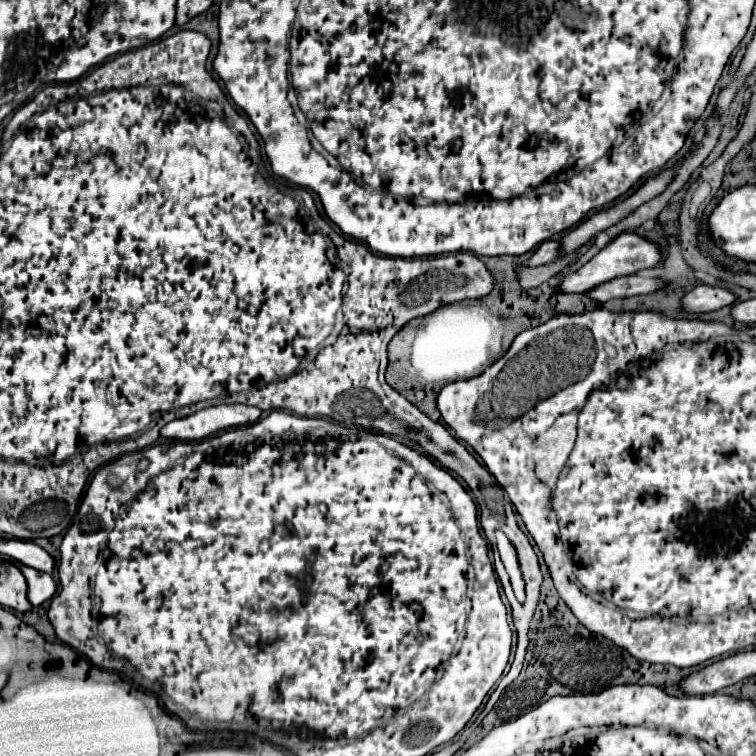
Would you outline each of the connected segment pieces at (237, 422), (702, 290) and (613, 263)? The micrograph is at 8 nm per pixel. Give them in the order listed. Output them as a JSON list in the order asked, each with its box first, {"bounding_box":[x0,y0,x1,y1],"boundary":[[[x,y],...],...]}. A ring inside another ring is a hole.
[{"bounding_box":[162,404,262,440],"boundary":[[[220,404],[202,408],[186,418],[174,420],[162,428],[162,436],[170,440],[202,440],[216,432],[254,424],[262,416],[260,408],[248,404]]]},{"bounding_box":[682,284,738,312],"boundary":[[[698,284],[692,292],[688,292],[684,296],[682,306],[688,312],[712,312],[712,310],[720,310],[724,306],[730,306],[736,300],[738,300],[736,294],[726,288]]]},{"bounding_box":[560,232,662,292],"boundary":[[[622,232],[620,236],[616,236],[604,250],[600,250],[588,264],[584,264],[580,270],[576,270],[574,274],[568,274],[560,286],[562,292],[588,292],[604,282],[610,282],[614,278],[620,276],[632,276],[638,274],[640,270],[646,268],[654,268],[656,264],[660,264],[662,254],[660,254],[660,246],[634,234],[634,232]]]}]

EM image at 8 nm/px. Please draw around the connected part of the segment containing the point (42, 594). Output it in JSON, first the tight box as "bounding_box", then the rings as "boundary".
{"bounding_box":[20,566,56,606],"boundary":[[[20,566],[20,570],[28,580],[28,600],[34,606],[40,606],[42,602],[50,600],[56,594],[56,582],[52,580],[50,574],[36,572],[34,568],[28,568],[28,566]]]}

